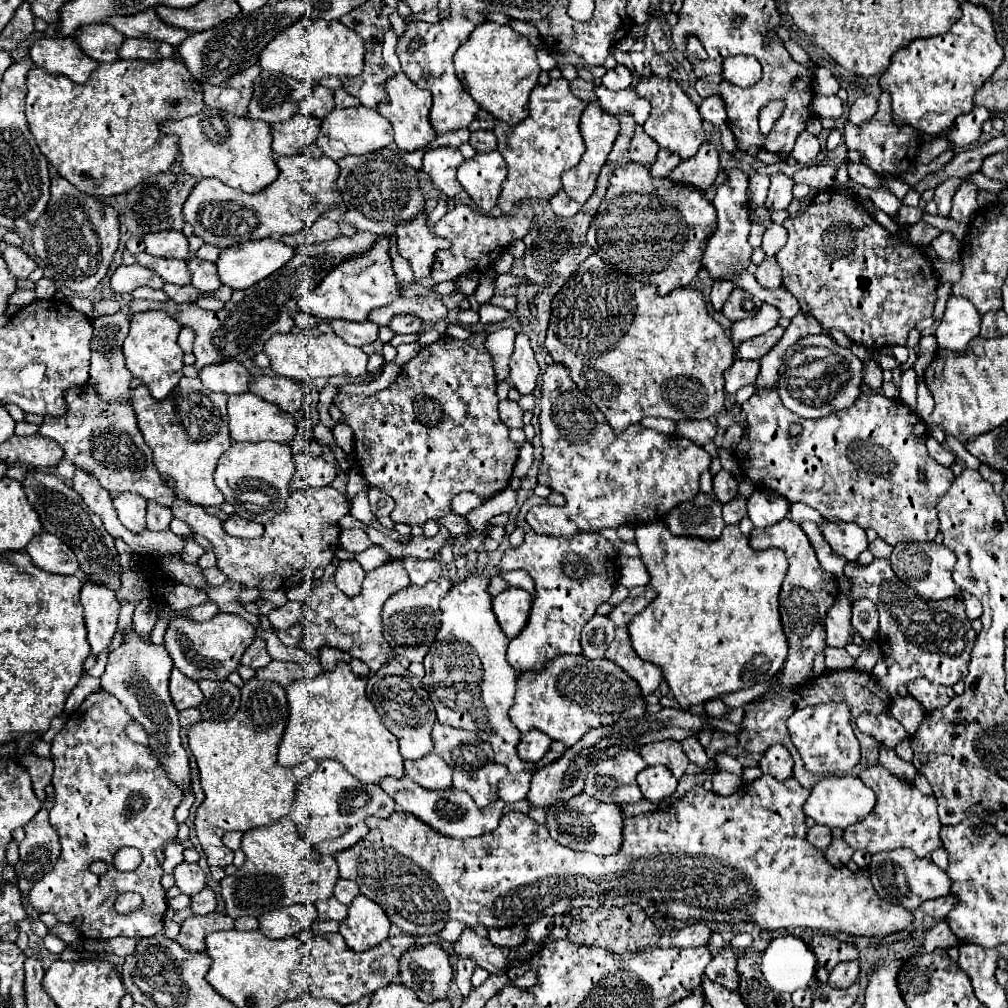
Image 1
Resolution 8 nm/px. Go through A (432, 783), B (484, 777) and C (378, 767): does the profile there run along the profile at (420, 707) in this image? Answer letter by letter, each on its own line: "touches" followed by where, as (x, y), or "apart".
A: touches (419, 757)
B: touches (431, 737)
C: touches (382, 721)

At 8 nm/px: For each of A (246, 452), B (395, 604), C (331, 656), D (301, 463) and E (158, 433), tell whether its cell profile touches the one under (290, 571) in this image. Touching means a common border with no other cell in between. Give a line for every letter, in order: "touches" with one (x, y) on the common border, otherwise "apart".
A: touches (283, 509)
B: apart
C: apart
D: touches (311, 487)
E: touches (190, 502)

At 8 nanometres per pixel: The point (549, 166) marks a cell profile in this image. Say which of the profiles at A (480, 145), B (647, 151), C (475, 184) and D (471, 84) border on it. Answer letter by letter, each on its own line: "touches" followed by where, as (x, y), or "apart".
A: touches (496, 138)
B: apart
C: touches (506, 176)
D: touches (528, 111)

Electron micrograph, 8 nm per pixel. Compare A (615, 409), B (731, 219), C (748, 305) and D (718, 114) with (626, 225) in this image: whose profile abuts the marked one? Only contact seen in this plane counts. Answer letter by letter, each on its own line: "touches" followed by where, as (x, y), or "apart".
A: touches (637, 279)
B: touches (711, 235)
C: apart
D: apart

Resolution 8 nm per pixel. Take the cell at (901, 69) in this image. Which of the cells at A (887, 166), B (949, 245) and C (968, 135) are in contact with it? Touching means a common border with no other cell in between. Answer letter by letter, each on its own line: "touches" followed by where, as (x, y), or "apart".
A: touches (892, 112)
B: apart
C: touches (963, 113)

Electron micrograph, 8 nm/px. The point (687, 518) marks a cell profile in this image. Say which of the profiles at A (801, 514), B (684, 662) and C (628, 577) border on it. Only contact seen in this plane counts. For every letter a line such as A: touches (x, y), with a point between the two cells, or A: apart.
A: apart
B: touches (691, 536)
C: apart

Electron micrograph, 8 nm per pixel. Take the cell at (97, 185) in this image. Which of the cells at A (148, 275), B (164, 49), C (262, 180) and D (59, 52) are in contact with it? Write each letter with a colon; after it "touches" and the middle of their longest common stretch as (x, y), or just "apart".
A: apart
B: touches (145, 59)
C: touches (174, 134)
D: touches (67, 75)

